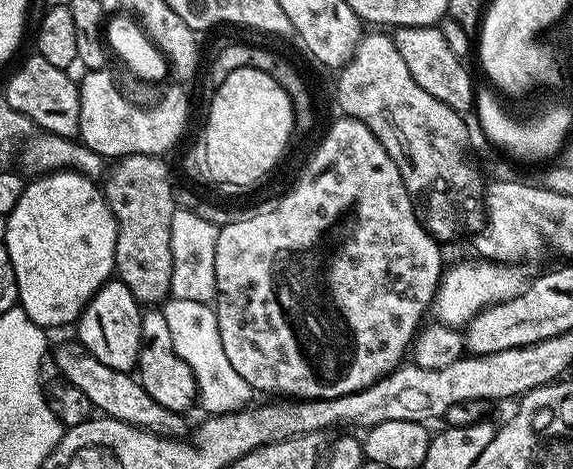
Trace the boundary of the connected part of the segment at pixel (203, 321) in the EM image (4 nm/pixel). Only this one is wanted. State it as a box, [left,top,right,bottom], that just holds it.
[163,298,255,416]

